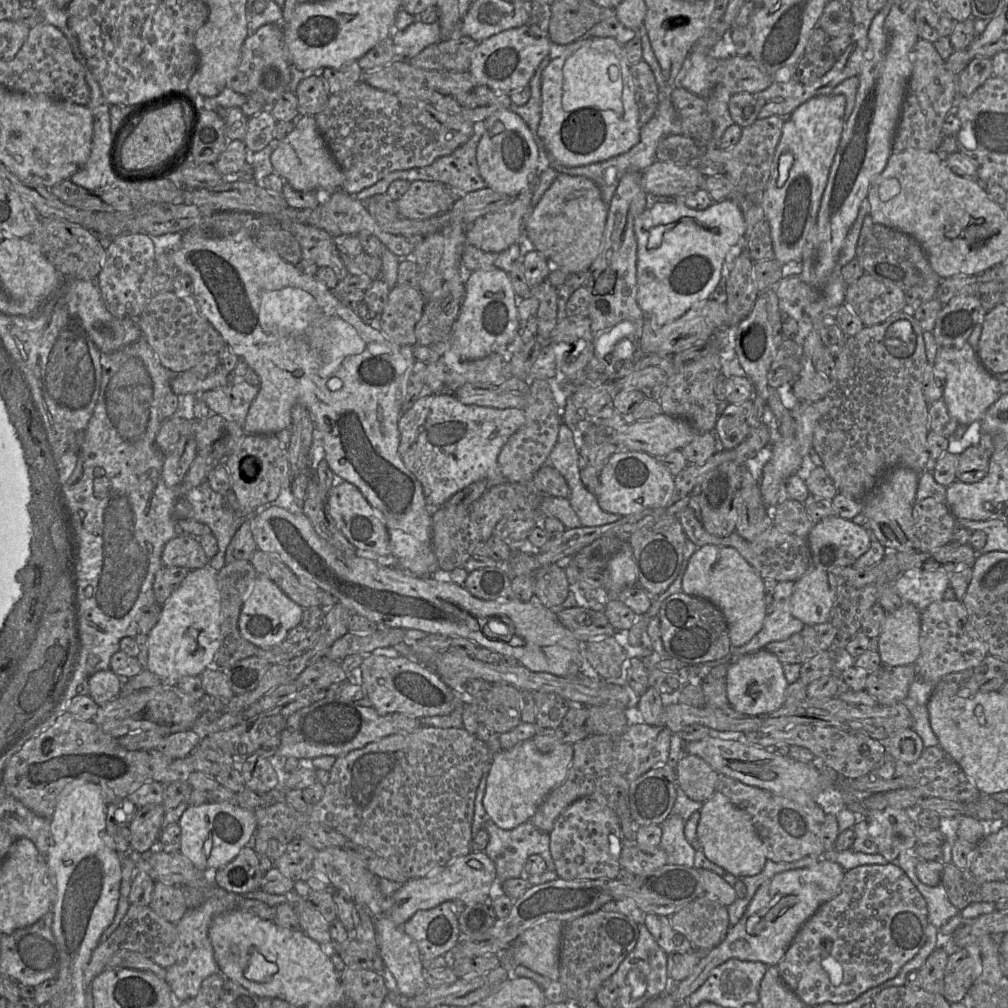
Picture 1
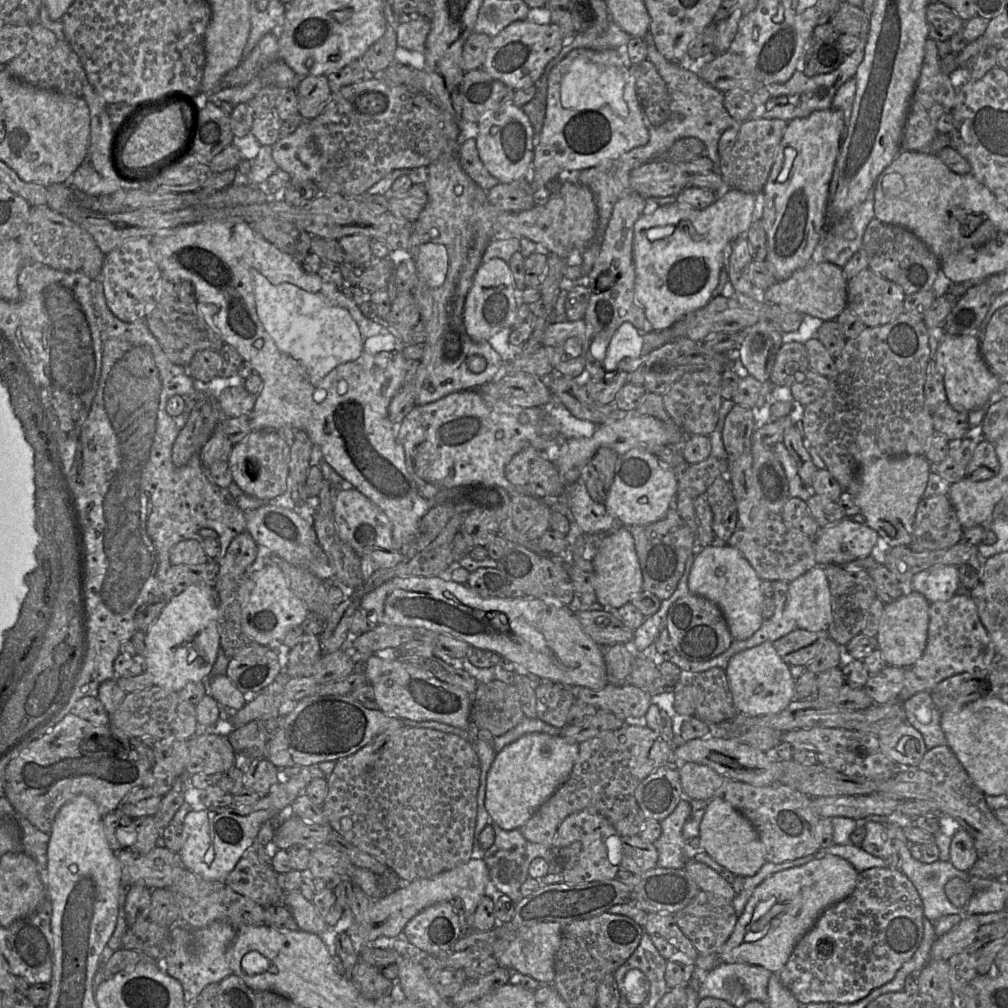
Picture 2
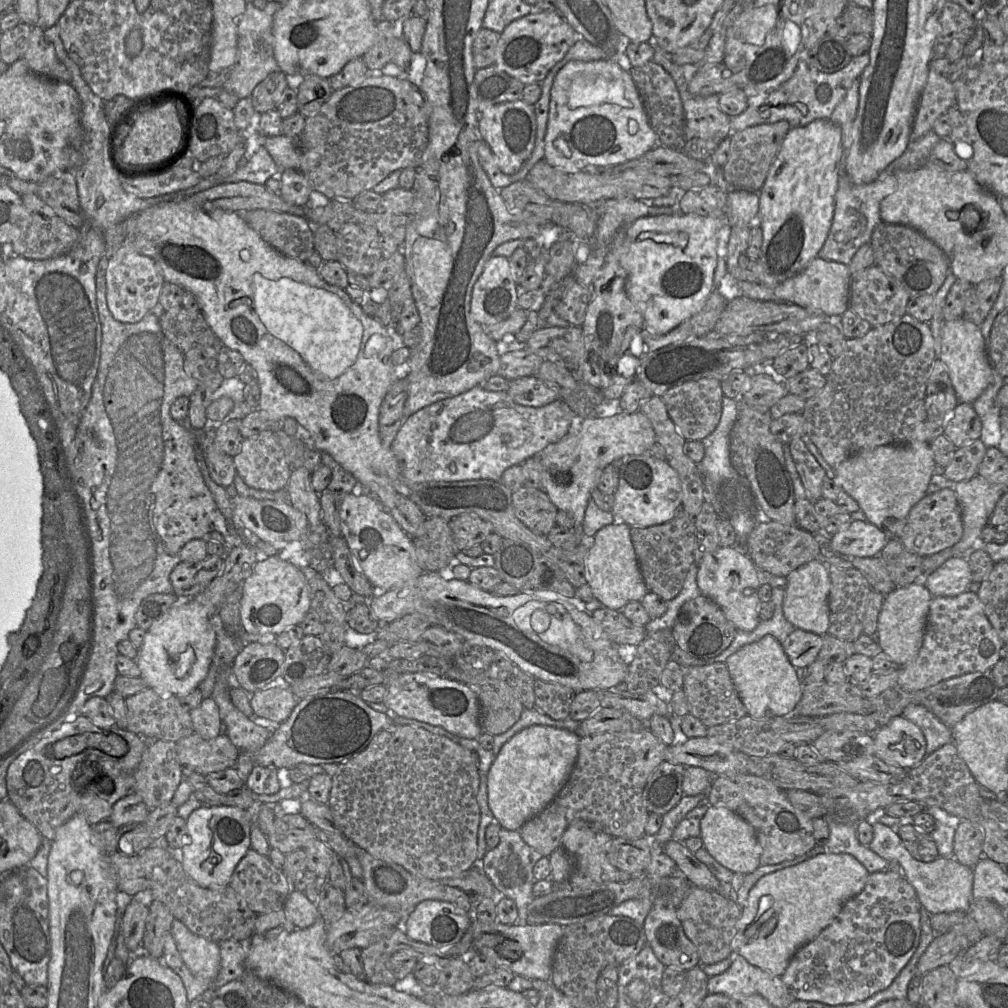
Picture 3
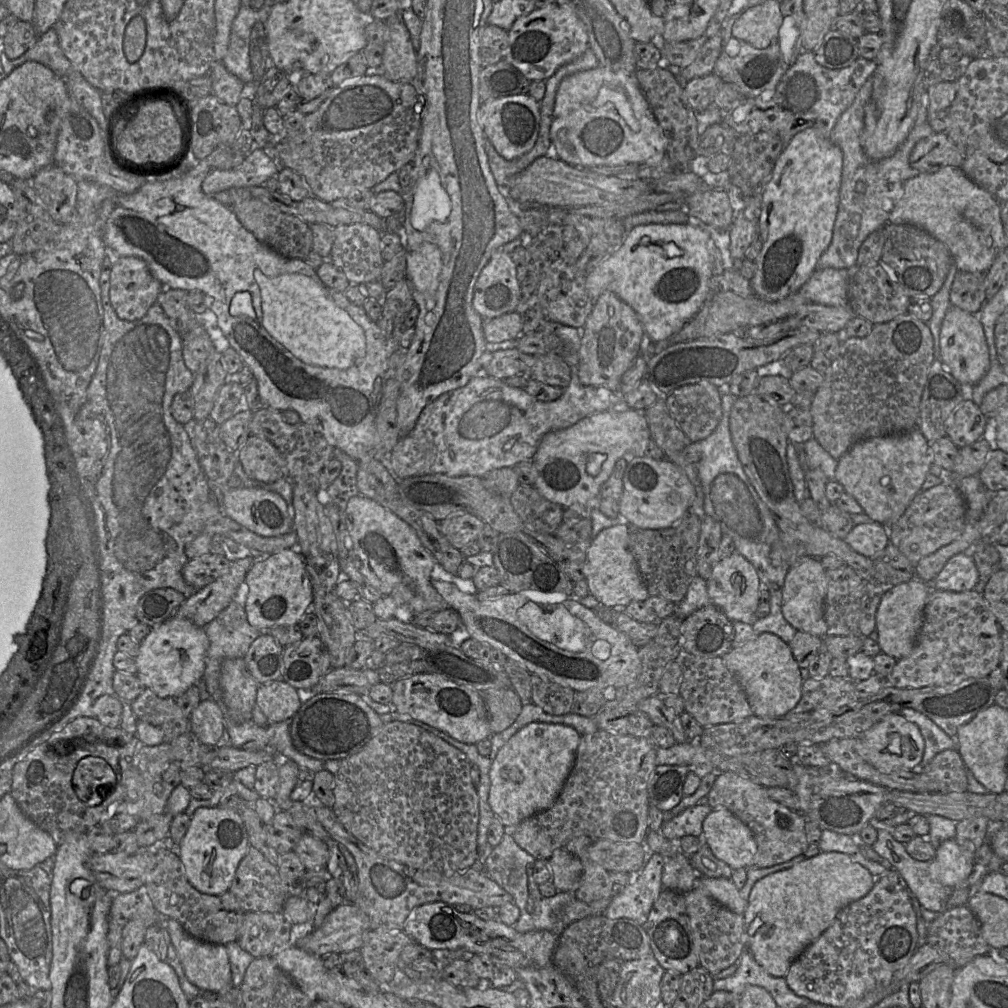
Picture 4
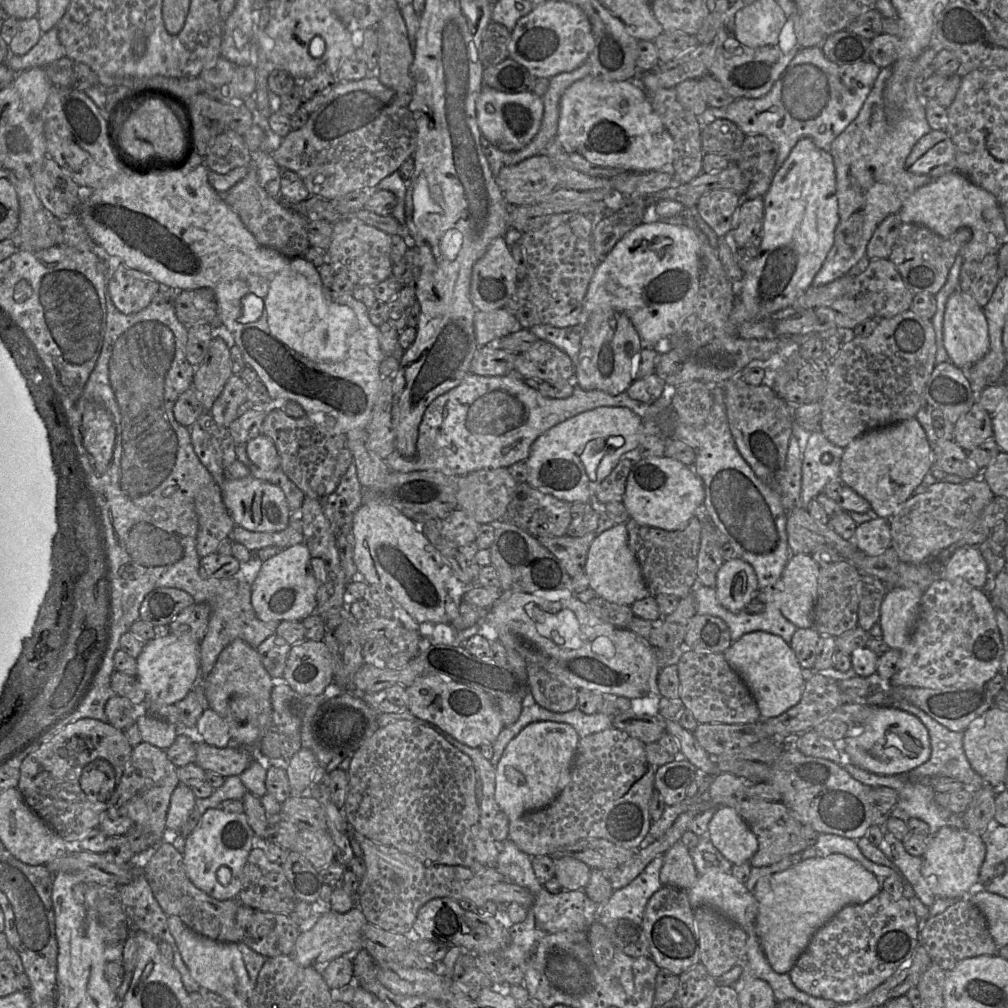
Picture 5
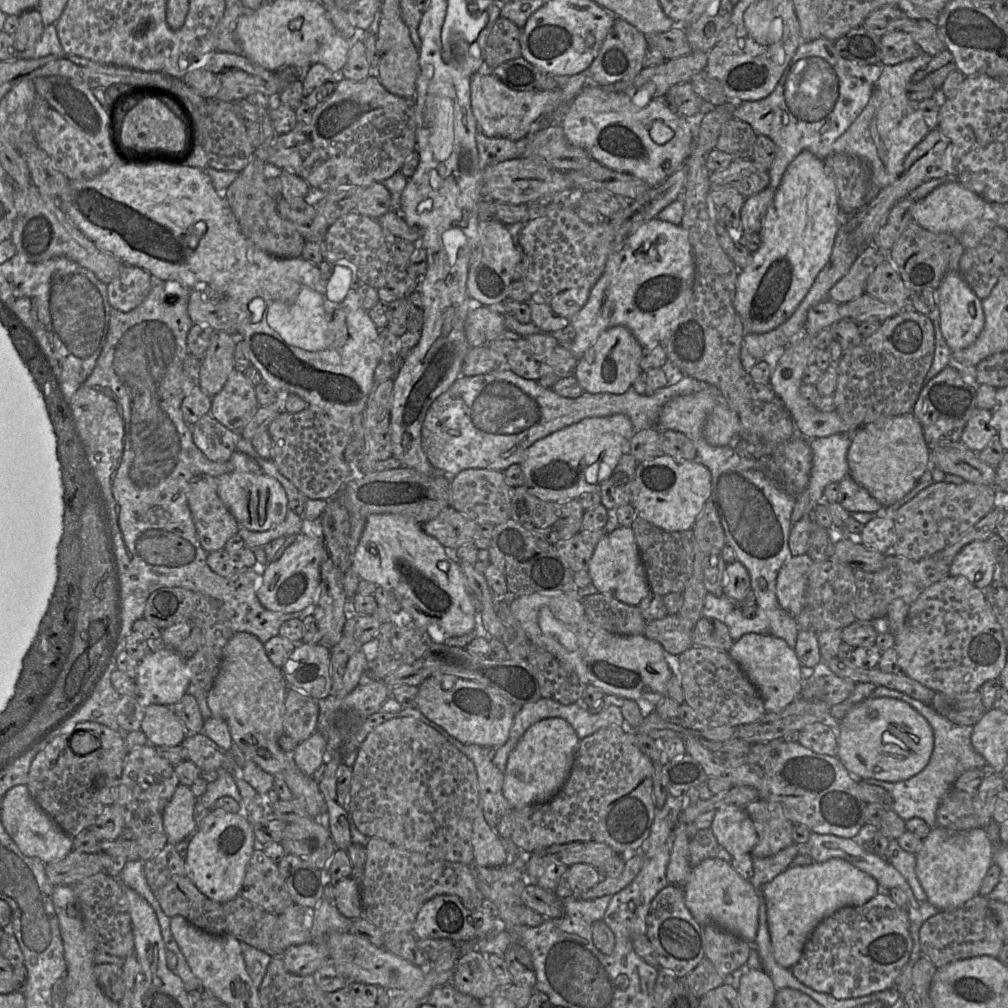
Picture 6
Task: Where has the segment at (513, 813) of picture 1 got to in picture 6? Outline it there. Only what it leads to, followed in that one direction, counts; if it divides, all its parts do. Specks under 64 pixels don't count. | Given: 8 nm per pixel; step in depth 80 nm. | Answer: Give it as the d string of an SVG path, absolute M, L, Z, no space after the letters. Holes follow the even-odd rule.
M547 718L530 726L510 753L504 770L503 795L513 809L543 803L564 785L578 751L580 738L564 719Z

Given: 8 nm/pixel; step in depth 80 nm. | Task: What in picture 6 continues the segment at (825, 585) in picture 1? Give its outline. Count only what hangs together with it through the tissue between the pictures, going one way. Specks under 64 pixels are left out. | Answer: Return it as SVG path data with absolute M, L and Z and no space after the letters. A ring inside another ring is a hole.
M807 554L791 556L779 570L776 582L777 599L781 607L793 617L803 608L812 562Z

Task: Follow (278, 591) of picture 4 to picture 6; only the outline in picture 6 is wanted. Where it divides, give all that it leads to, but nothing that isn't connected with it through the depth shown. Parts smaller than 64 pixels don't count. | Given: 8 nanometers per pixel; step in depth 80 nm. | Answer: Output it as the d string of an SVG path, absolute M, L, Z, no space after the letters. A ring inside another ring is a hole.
M299 533L278 560L267 563L257 590L261 604L270 611L281 613L299 612L308 606L315 608L320 587L320 567L328 557L323 538Z

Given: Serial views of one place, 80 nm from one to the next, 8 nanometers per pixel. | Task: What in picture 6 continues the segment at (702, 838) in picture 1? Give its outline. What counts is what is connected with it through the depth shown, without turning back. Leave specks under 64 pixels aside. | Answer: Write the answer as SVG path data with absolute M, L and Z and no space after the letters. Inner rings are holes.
M734 804L716 810L710 829L733 858L751 853L758 843L752 819L744 807Z

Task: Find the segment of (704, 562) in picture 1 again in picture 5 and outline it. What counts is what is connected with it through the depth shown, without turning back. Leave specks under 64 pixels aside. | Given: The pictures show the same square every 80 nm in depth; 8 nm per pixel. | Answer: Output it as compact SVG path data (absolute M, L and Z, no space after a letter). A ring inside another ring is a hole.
M739 557L724 561L716 575L715 591L719 602L738 613L757 596L758 579L753 567Z

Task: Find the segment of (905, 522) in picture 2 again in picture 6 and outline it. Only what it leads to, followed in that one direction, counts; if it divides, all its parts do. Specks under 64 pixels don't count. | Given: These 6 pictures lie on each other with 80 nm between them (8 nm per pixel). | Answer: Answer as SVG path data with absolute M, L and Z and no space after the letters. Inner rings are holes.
M912 412L880 417L852 434L847 452L849 475L884 508L904 498L931 466L930 451L922 426Z

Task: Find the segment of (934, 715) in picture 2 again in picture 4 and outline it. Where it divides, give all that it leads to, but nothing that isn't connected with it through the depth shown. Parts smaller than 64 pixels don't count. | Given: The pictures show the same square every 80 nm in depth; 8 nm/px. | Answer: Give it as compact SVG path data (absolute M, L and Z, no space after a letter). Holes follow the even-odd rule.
M904 708L900 711L900 714L919 727L925 740L923 759L920 764L911 769L913 772L923 773L925 766L927 766L938 753L948 749L957 749L955 737L949 736L925 714L912 708Z

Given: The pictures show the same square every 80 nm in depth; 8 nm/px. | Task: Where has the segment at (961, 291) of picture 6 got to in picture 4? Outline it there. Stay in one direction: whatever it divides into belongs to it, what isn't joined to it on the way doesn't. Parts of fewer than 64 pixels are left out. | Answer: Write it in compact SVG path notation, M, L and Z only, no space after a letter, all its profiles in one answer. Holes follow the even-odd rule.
M949 306L940 330L940 356L947 370L962 385L973 386L987 373L990 367L988 346L977 314Z

